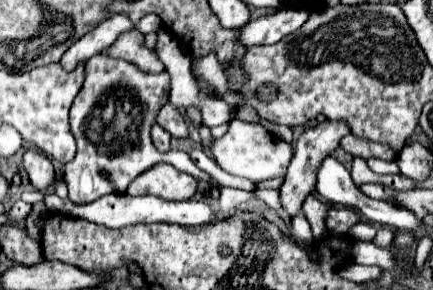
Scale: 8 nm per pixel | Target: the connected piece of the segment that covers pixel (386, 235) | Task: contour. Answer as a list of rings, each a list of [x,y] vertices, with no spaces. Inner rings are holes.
[[[388,227],[377,230],[373,242],[379,248],[389,248],[392,245],[394,234]]]

